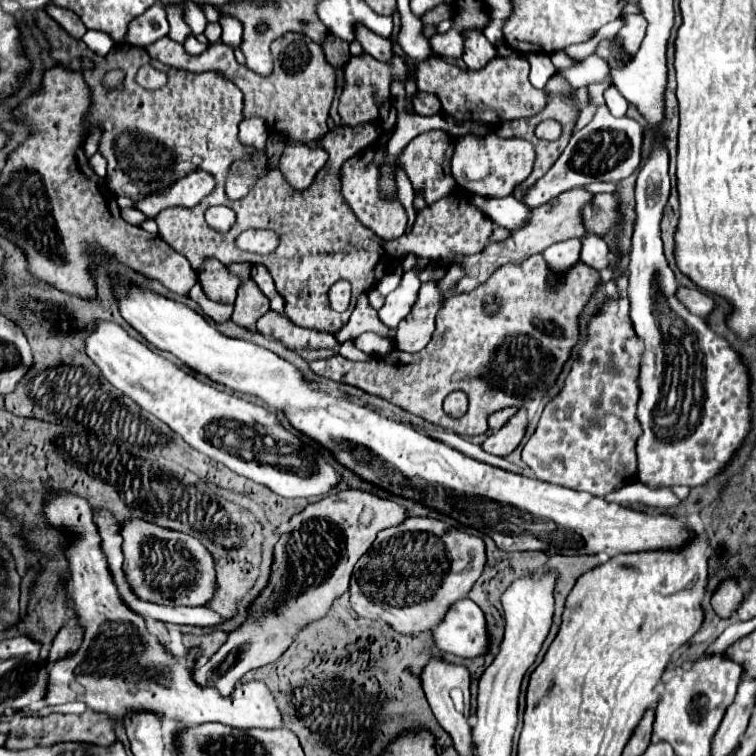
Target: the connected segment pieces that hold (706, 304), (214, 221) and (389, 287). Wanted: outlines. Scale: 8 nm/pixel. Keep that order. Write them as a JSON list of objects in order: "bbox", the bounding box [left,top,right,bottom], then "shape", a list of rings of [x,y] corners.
[{"bbox":[679,287,715,317],"shape":[[[679,287],[679,299],[699,317],[707,317],[715,309],[715,299],[699,289]]]},{"bbox":[206,206,236,233],"shape":[[[213,206],[206,211],[206,221],[220,233],[227,232],[236,221],[235,212],[226,206]]]},{"bbox":[377,273,401,295],"shape":[[[399,273],[385,275],[385,277],[379,281],[377,291],[379,291],[381,295],[387,295],[387,293],[391,293],[393,289],[397,289],[397,287],[399,287],[399,281],[401,281],[401,275],[399,275]]]}]

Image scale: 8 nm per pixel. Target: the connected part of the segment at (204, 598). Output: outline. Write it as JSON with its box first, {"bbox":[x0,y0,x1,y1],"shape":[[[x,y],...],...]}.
{"bbox":[121,519,217,605],"shape":[[[145,519],[123,521],[121,535],[127,581],[131,581],[139,597],[159,605],[205,605],[213,599],[217,589],[215,559],[199,539],[153,525]]]}

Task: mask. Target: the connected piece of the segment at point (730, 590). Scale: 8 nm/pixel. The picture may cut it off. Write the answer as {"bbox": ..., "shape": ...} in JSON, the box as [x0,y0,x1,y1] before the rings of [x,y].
{"bbox":[713,581,743,619],"shape":[[[725,581],[713,595],[713,609],[719,617],[729,619],[733,617],[733,613],[739,609],[739,605],[743,603],[743,593],[737,585],[737,581]]]}

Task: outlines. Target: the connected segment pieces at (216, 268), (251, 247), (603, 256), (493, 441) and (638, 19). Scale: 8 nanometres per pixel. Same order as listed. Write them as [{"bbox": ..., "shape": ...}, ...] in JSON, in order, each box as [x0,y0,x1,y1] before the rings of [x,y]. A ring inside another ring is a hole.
[{"bbox":[199,261,239,303],"shape":[[[207,261],[203,273],[199,273],[199,283],[205,293],[219,303],[233,303],[239,289],[239,277],[219,261]]]},{"bbox":[237,229,279,253],"shape":[[[247,229],[237,237],[237,247],[251,253],[273,253],[279,247],[279,235],[271,229]]]},{"bbox":[581,235,611,271],"shape":[[[589,235],[581,239],[583,243],[583,263],[597,269],[597,271],[605,271],[611,267],[611,257],[609,257],[609,247],[605,243],[605,239]]]},{"bbox":[481,409,527,457],"shape":[[[519,409],[517,415],[499,431],[493,431],[483,443],[481,449],[485,453],[497,455],[497,457],[507,457],[509,453],[515,451],[515,447],[519,445],[519,441],[523,439],[527,429],[527,417],[525,417],[525,409]]]},{"bbox":[617,15,647,55],"shape":[[[627,15],[627,25],[617,33],[617,37],[623,41],[625,49],[635,55],[647,33],[645,29],[647,29],[647,19],[643,15]]]}]

